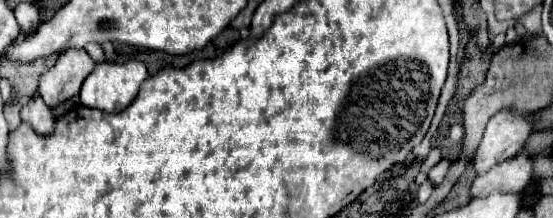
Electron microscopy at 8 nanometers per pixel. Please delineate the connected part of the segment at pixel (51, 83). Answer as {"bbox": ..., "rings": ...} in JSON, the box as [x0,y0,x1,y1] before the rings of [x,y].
{"bbox":[39,48,95,104],"rings":[[[69,48],[39,78],[39,96],[45,104],[63,104],[79,94],[83,80],[93,72],[95,62],[85,50]]]}

